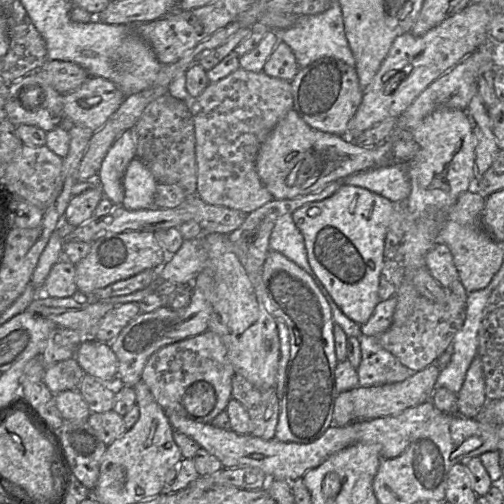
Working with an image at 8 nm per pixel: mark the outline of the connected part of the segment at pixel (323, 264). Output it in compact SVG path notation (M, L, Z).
M341 185L332 196L305 204L292 217L304 237L312 270L342 312L355 323L365 324L380 302L378 290L387 231L392 227L405 233L415 223L404 203L394 203L365 188Z

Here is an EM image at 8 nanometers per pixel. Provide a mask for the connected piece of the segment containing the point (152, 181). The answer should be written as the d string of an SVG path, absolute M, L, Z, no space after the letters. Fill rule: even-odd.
M137 157L127 166L123 177L124 199L122 206L128 210L155 207L157 180L148 167Z

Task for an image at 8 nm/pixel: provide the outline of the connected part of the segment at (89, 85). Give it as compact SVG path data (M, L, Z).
M89 77L77 90L63 96L65 117L92 132L103 127L126 99L113 82L101 77Z

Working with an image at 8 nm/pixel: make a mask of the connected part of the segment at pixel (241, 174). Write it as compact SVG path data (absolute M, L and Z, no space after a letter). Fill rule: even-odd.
M238 68L225 78L209 83L204 91L190 102L190 112L194 119L195 127L195 152L196 152L196 163L197 163L197 194L206 203L215 206L223 206L230 209L238 210L249 214L258 208L262 207L266 203L272 201L274 198L271 193L266 189L262 181L260 180L256 167L256 157L261 144L264 142L269 133L273 130L279 120L289 111L293 109L293 95L291 82L270 77L262 72L247 71L242 68Z

